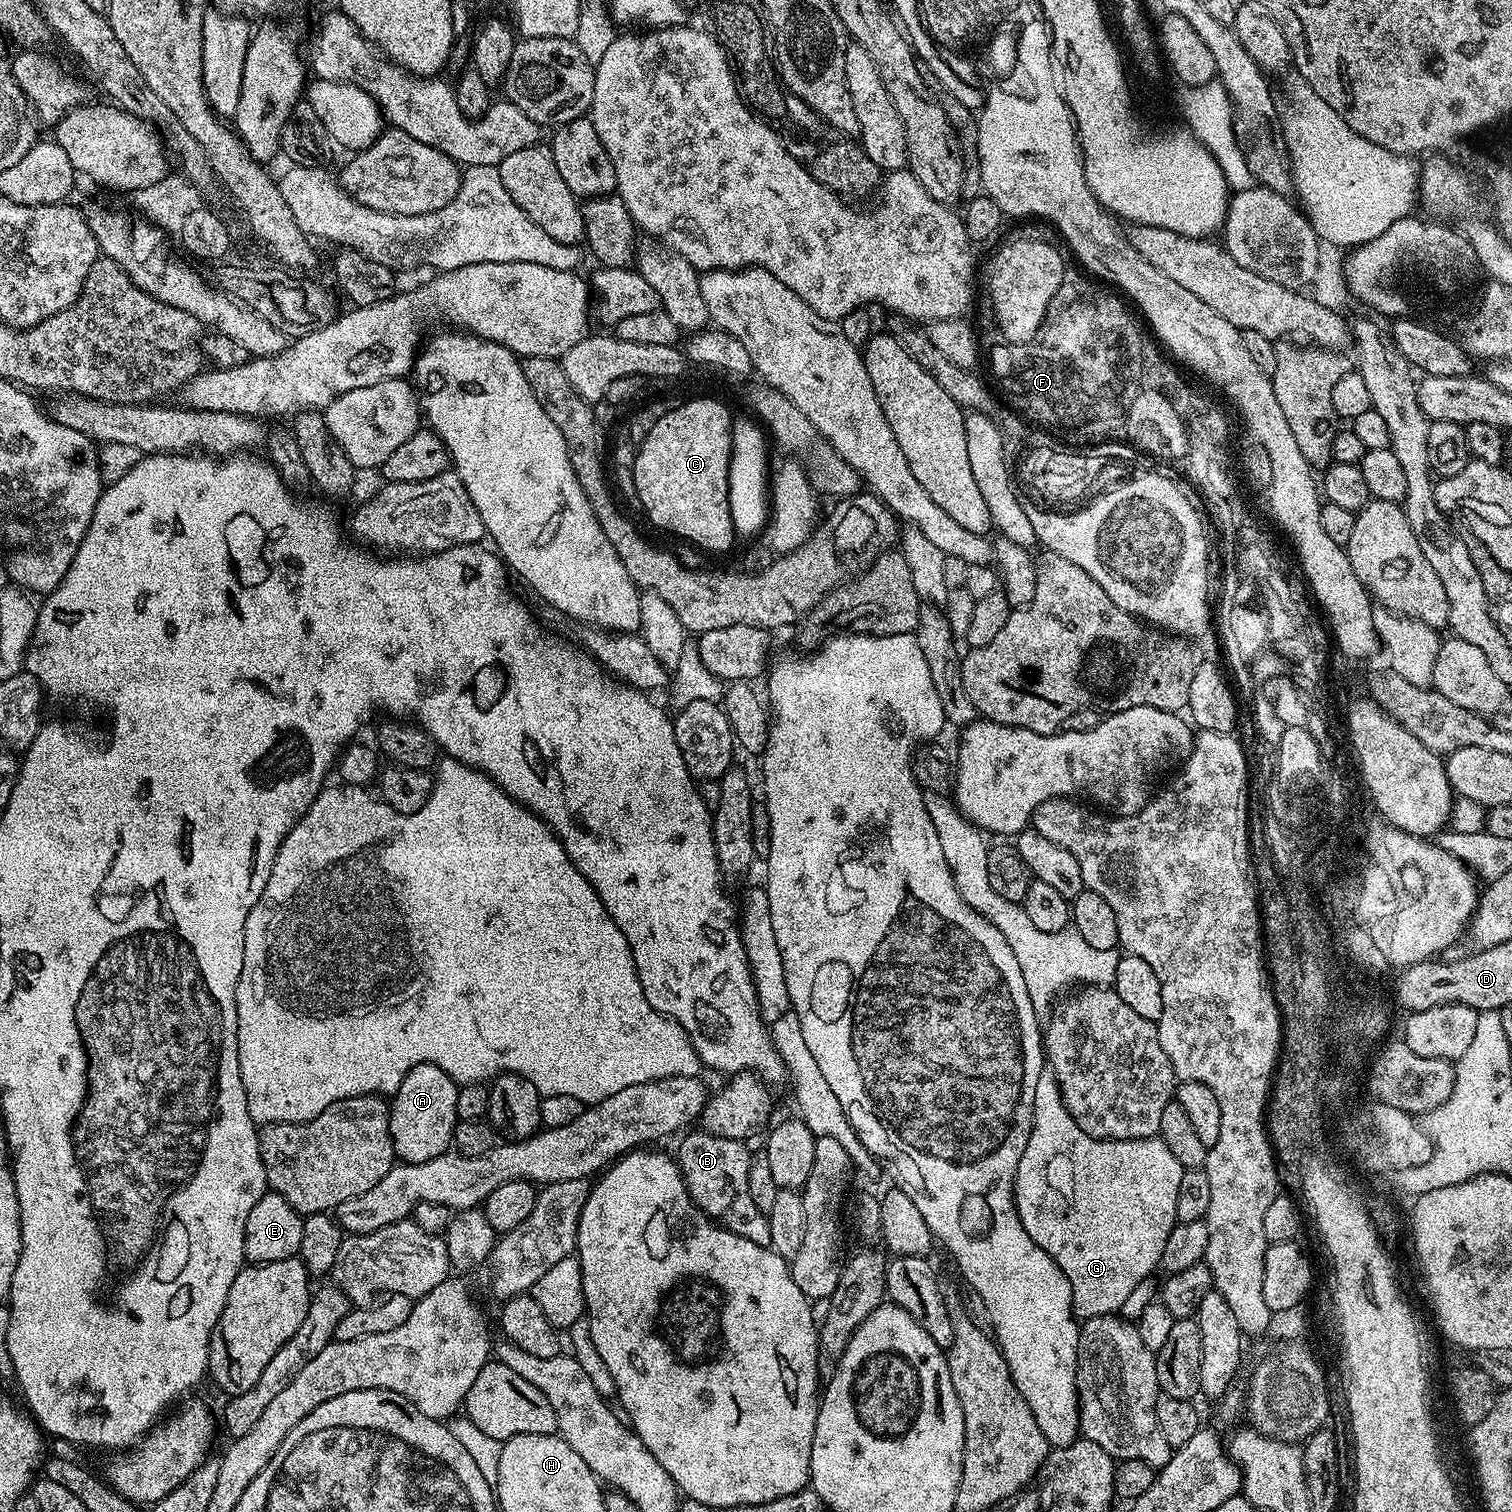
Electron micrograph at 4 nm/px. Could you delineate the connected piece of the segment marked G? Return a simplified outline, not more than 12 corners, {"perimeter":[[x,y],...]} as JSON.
{"perimeter":[[1050,1070],[1012,1198],[1077,1321],[1160,1268],[1185,1168],[1095,1140]]}

